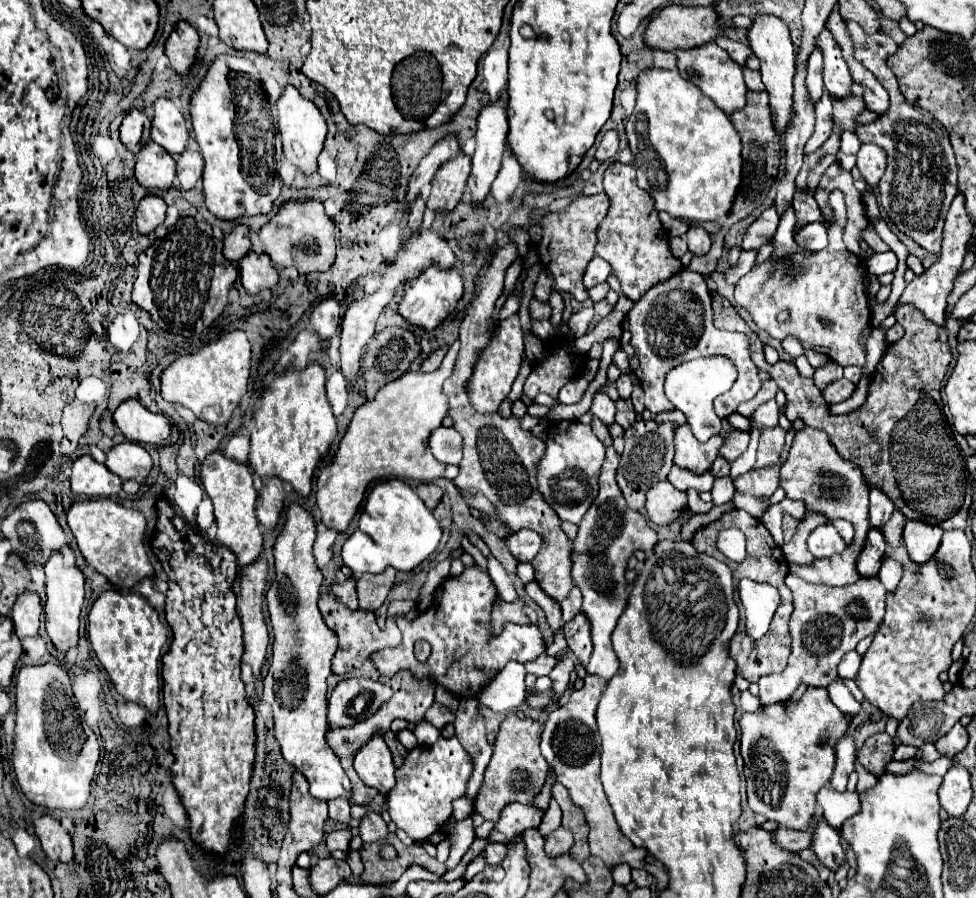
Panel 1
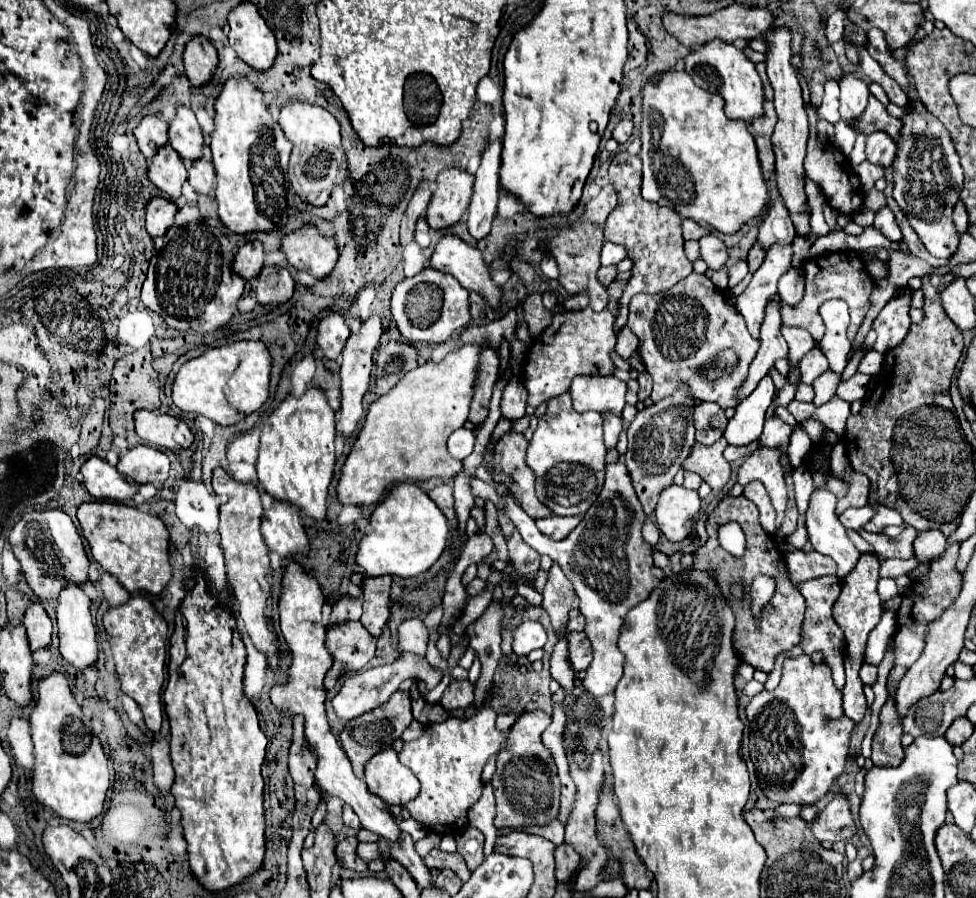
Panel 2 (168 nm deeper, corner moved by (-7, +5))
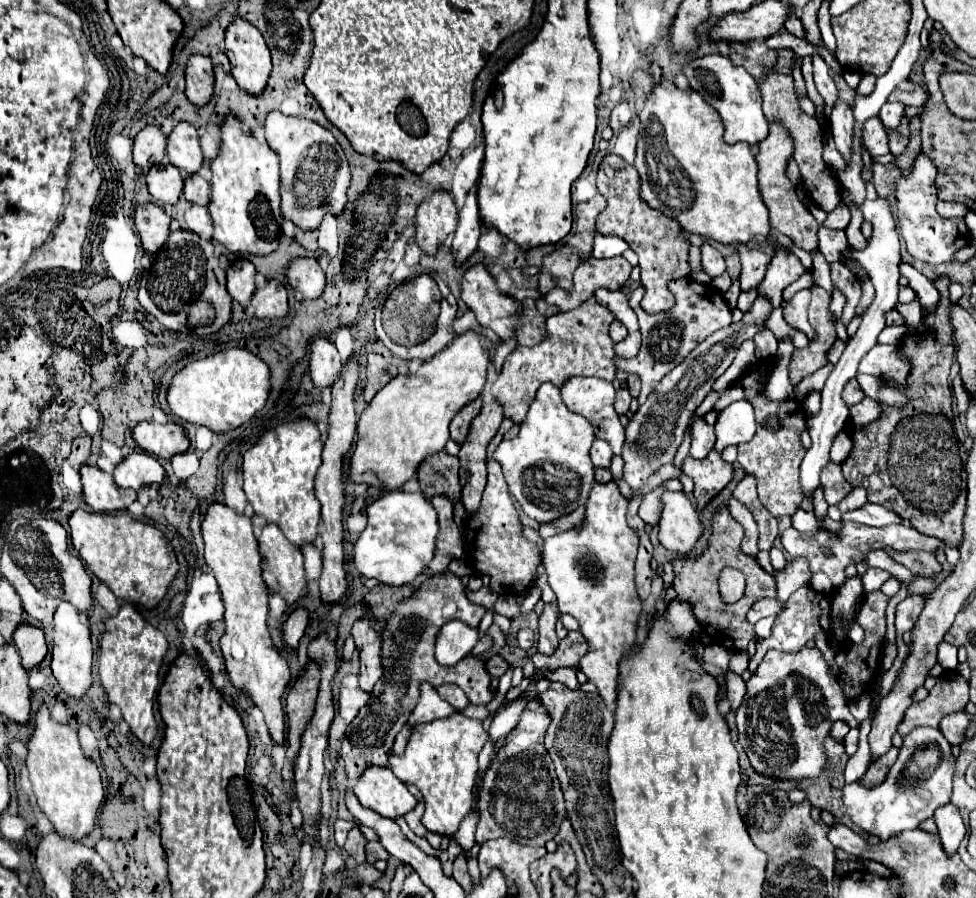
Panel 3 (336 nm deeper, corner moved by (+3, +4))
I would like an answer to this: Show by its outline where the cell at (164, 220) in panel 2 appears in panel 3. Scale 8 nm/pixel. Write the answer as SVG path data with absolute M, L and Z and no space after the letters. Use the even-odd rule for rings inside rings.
M140 204L136 208L136 228L142 238L142 246L146 252L154 254L168 238L168 226L170 216L164 212L164 208L156 204Z

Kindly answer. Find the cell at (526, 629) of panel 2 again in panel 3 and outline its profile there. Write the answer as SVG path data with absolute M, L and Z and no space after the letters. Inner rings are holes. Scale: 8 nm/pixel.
M522 628L522 630L518 632L516 640L518 640L518 646L520 646L522 650L528 650L528 648L532 648L532 644L534 644L534 632L532 632L530 628Z

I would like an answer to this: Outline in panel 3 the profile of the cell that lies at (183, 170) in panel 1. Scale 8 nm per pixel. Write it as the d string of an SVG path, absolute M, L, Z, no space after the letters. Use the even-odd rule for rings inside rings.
M190 174L184 180L184 196L194 204L208 204L210 200L210 184L200 174Z

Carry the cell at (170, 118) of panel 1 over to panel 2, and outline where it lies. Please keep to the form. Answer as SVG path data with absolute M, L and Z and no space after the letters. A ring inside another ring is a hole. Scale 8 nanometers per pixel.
M178 107L176 119L170 123L170 145L188 163L198 161L202 157L202 129L196 121L196 115L188 107Z

